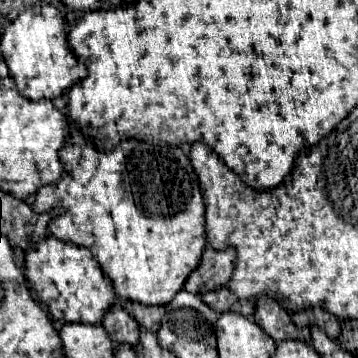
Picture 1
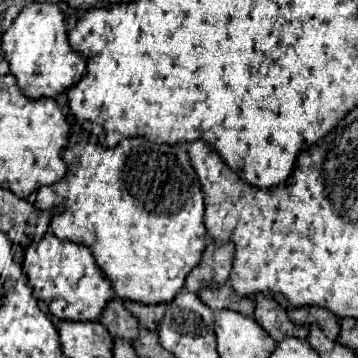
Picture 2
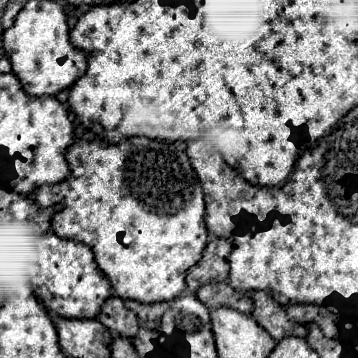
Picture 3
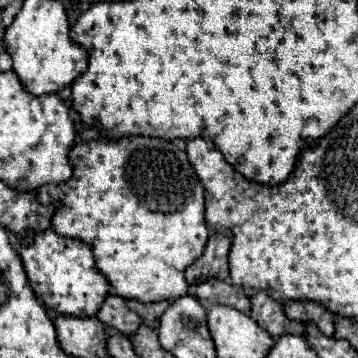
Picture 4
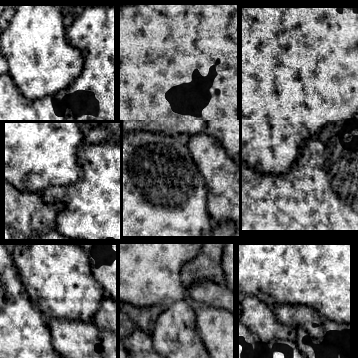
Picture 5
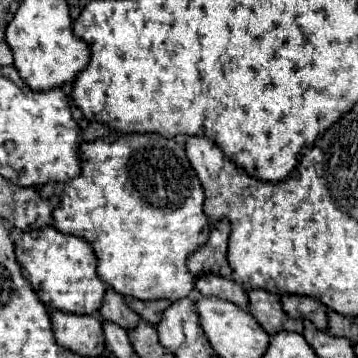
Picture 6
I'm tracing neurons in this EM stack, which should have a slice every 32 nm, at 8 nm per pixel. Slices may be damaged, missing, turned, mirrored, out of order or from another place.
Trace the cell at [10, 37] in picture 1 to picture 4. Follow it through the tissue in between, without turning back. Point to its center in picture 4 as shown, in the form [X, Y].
[47, 61]

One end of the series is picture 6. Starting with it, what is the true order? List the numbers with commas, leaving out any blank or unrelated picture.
6, 5, 4, 3, 2, 1

